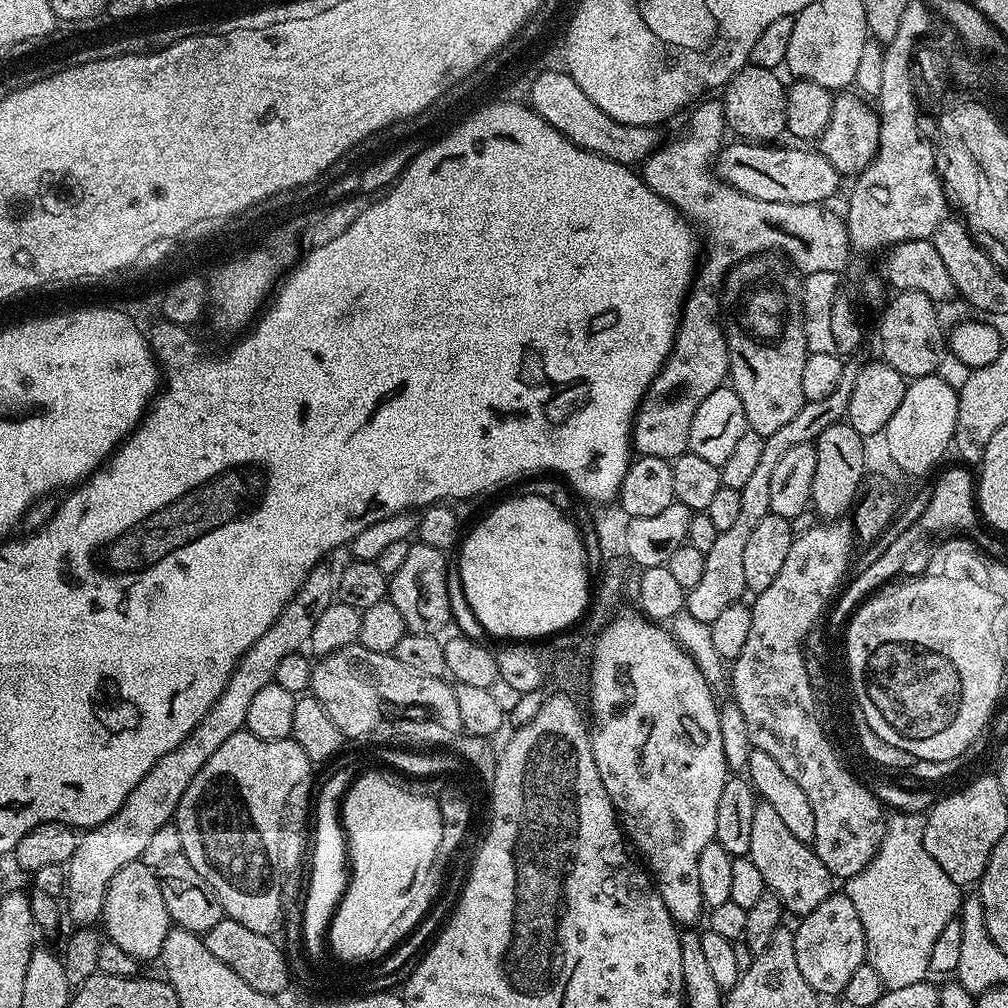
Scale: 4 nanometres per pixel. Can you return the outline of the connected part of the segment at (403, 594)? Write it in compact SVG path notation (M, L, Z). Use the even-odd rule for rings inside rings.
M413 543L408 549L402 566L390 577L390 599L398 606L409 632L418 634L443 633L452 616L452 596L448 593L448 559L434 546Z

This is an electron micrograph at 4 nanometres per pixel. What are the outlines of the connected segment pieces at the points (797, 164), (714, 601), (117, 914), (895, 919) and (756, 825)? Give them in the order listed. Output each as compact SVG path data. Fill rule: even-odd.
M735 142L736 144L729 143L725 147L724 151L720 154L718 161L718 172L723 179L727 180L729 184L735 186L742 194L750 194L750 198L762 198L766 202L790 202L791 204L824 204L828 202L828 199L835 194L840 188L842 183L842 177L839 172L836 171L836 167L831 164L819 150L810 149L808 146L792 146L796 148L776 148L780 146L769 146L764 142Z
M845 363L842 378L838 381L834 394L830 394L830 398L805 402L802 410L798 410L798 414L794 414L794 418L790 418L786 426L781 426L779 430L774 430L774 434L764 437L758 466L746 481L746 486L739 488L742 507L738 519L735 520L734 526L730 526L730 530L722 530L718 538L714 538L713 548L704 553L702 578L698 578L698 586L687 589L686 609L698 622L712 625L714 618L718 618L718 614L722 614L726 606L737 603L743 597L740 595L745 595L746 566L742 561L746 559L746 541L750 539L754 526L758 526L762 518L770 515L770 477L774 475L774 470L778 467L780 459L785 456L786 450L792 449L793 446L813 443L822 434L822 430L826 430L826 426L841 423L847 417L850 394L861 370L859 363L851 363Z
M132 860L114 878L110 878L104 914L102 917L103 931L108 931L107 939L113 944L122 946L122 950L133 954L141 954L148 960L155 961L166 942L166 934L170 927L166 902L162 902L162 890L157 869L146 866L142 861Z
M897 811L889 815L884 825L884 837L874 858L861 872L846 881L846 894L850 902L854 902L854 910L858 910L858 918L862 918L867 963L878 970L885 989L911 986L929 975L928 948L934 950L932 940L936 941L938 934L942 934L946 922L957 919L956 911L960 908L961 889L952 881L950 874L946 874L946 870L930 858L926 846L921 843L920 831L924 821L923 815L910 812Z
M757 803L750 829L748 856L754 866L758 866L765 889L779 898L785 913L793 912L796 918L802 918L810 914L814 906L822 906L822 902L833 895L834 877L826 870L826 866L822 866L822 858L818 858L815 847L794 838L794 834L790 834L789 828L782 823L782 817L774 811L774 806Z

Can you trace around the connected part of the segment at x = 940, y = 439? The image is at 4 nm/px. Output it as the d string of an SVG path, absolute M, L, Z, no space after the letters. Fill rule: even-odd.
M938 374L931 376L917 376L905 387L902 406L894 410L894 418L884 427L885 444L888 447L887 459L891 462L898 462L904 465L911 473L924 473L924 468L933 471L937 467L940 459L944 456L944 451L949 450L953 443L955 434L956 419L958 418L958 392Z

